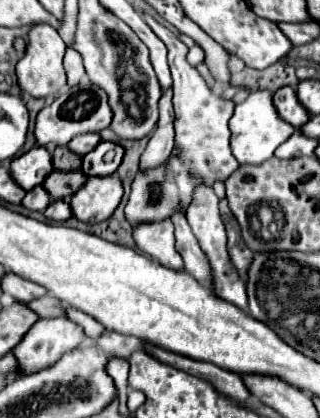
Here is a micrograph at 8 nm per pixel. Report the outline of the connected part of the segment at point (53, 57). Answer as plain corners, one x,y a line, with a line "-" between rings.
35,25
29,33
29,45
25,57
17,63
17,81
21,95
31,95
35,99
45,99
49,95
55,95
59,89
67,85
67,75
63,69
63,55
67,45
59,37
59,33
51,25

